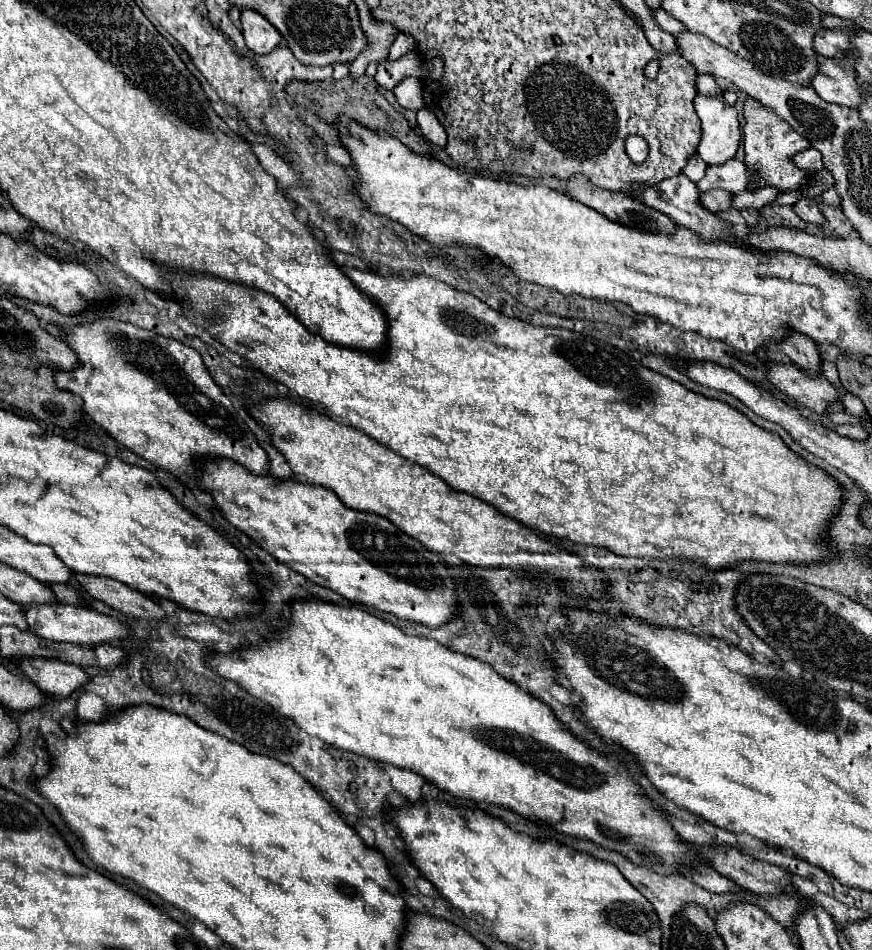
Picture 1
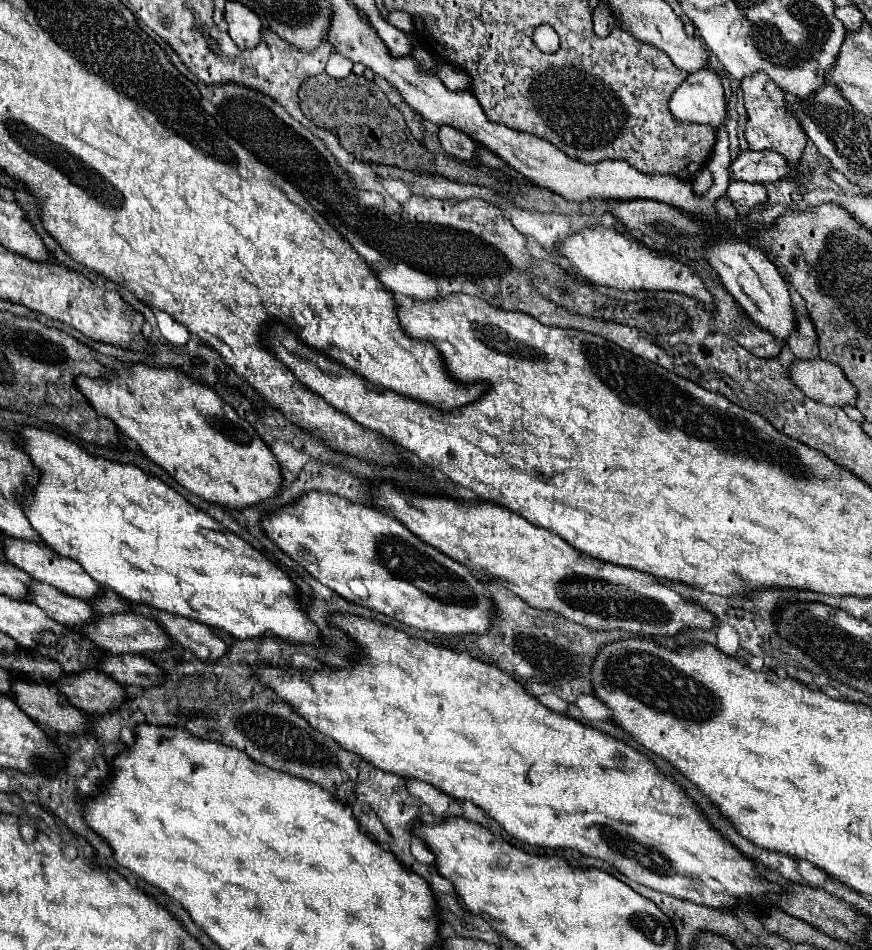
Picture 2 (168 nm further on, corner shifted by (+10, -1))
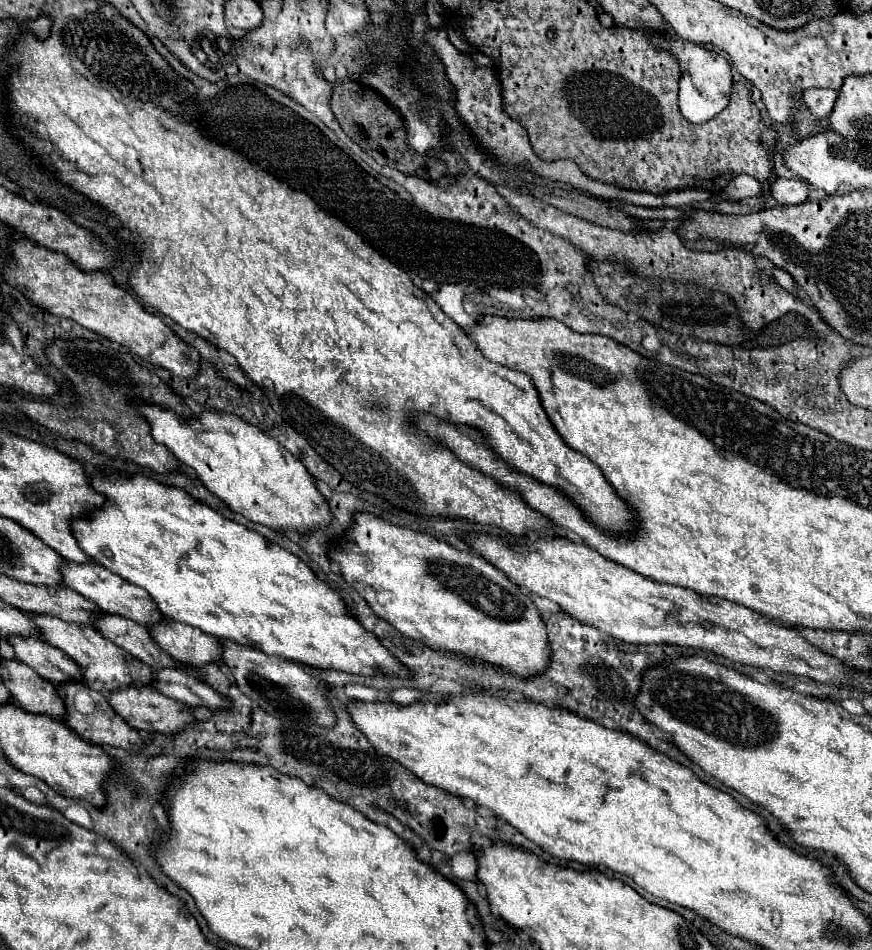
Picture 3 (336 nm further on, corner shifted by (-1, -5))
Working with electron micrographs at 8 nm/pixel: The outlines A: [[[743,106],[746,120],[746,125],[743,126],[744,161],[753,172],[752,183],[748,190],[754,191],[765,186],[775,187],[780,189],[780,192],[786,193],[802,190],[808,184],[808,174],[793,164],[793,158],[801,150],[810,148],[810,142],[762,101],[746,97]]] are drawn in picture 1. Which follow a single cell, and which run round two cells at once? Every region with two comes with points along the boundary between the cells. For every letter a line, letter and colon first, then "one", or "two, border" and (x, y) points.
A: one

